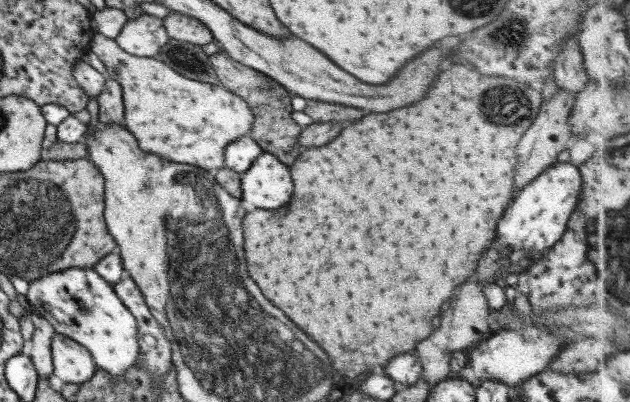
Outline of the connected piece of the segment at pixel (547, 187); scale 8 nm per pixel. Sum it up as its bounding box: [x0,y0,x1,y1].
[496,162,582,252]

